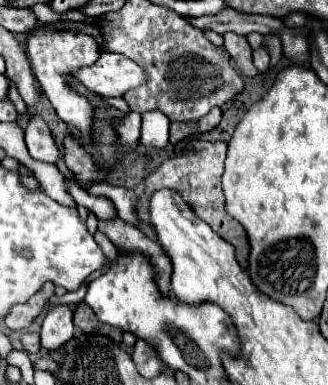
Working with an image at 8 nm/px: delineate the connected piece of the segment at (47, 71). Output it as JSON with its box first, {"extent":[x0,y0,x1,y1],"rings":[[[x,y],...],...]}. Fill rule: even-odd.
{"extent":[26,30,100,140],"rings":[[[66,30],[66,32],[34,32],[28,38],[26,44],[26,54],[32,66],[32,72],[36,76],[36,80],[40,82],[42,92],[48,96],[48,100],[52,102],[56,114],[70,126],[74,126],[76,130],[80,130],[84,140],[90,140],[90,126],[92,126],[92,106],[90,102],[72,92],[66,84],[66,76],[70,76],[72,72],[80,70],[82,66],[94,64],[100,56],[98,52],[98,44],[91,35],[85,34],[81,31]]]}

